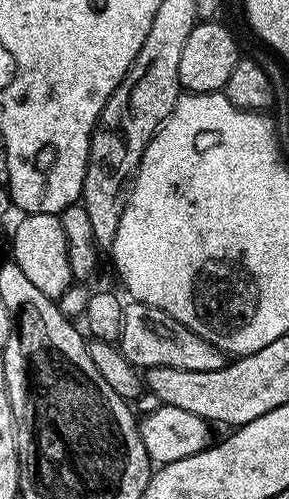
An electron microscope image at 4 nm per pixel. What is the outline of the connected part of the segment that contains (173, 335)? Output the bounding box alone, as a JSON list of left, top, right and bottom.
[117,301,229,371]

